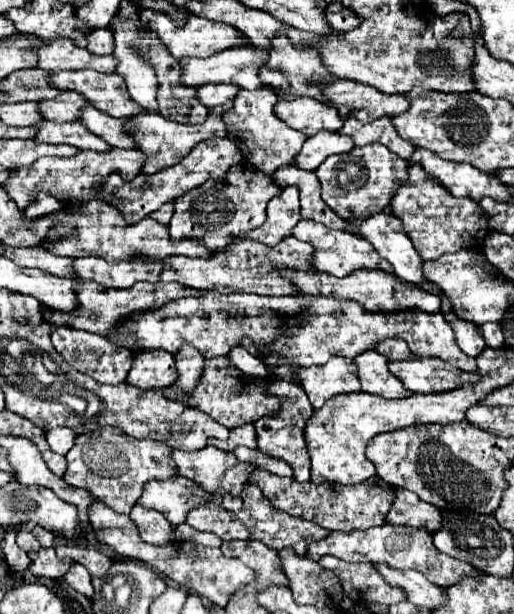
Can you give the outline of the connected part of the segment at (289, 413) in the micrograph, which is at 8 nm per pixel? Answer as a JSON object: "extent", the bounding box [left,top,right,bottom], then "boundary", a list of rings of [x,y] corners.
{"extent":[254,378,314,482],"boundary":[[[268,378],[266,392],[272,394],[280,402],[280,414],[262,416],[260,420],[254,422],[256,436],[258,436],[258,450],[266,456],[288,462],[288,466],[294,470],[296,482],[308,482],[310,480],[310,462],[308,462],[308,452],[304,446],[304,426],[306,426],[306,420],[312,416],[314,408],[310,404],[306,392],[294,382],[286,382],[280,378]]]}

